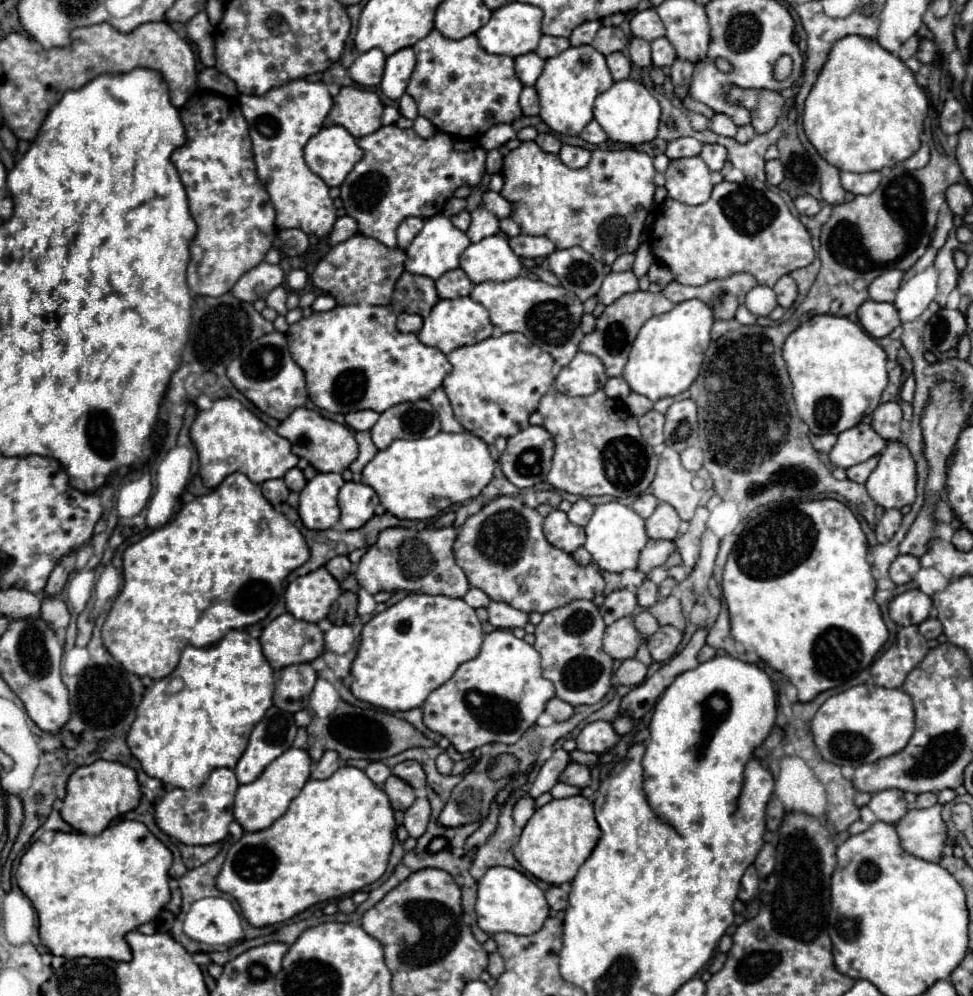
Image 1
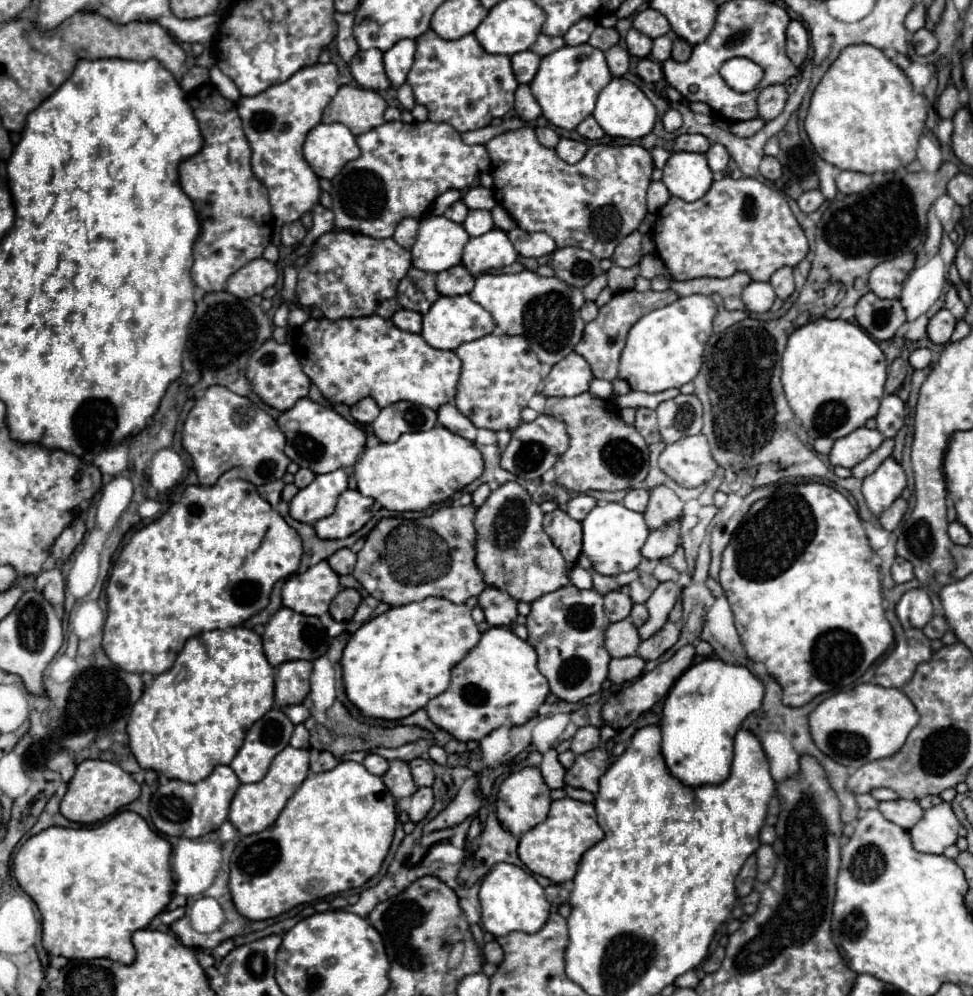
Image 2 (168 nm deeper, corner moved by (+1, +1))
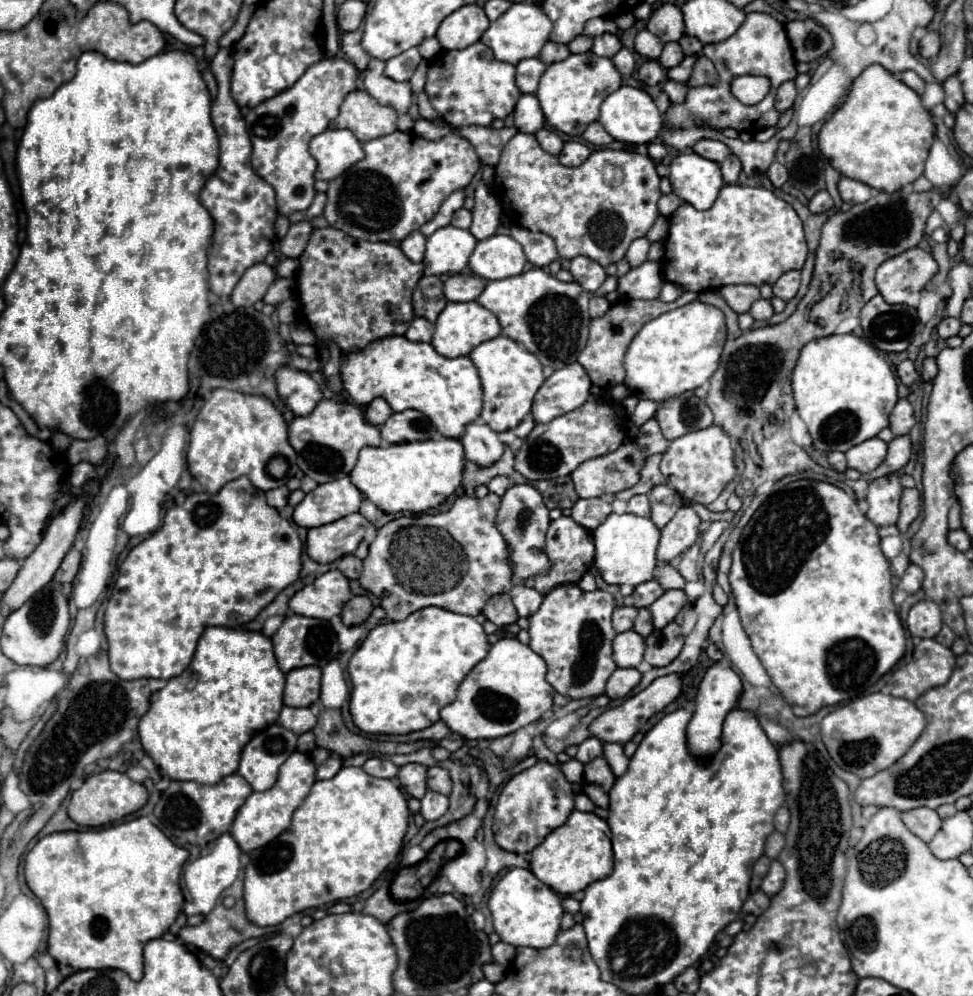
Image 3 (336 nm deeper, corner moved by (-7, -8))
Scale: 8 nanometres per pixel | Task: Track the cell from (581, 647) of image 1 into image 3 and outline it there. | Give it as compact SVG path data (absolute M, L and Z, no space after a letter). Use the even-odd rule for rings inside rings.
M562 584L544 596L540 608L528 618L530 648L540 654L548 664L546 680L552 688L572 700L600 696L606 680L616 670L612 660L612 610L616 602L604 590L582 592L576 584Z

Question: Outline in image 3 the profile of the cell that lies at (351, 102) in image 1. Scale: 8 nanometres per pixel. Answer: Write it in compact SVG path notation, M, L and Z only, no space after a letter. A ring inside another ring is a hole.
M354 90L342 102L334 126L348 128L360 142L368 142L378 136L392 134L396 130L396 118L398 114L394 108L378 104L364 90Z

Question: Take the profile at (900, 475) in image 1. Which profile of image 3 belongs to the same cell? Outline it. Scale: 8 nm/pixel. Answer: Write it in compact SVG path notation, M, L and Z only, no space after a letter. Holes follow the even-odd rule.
M896 474L876 478L868 484L866 518L876 526L892 526L898 520L898 502L902 484Z

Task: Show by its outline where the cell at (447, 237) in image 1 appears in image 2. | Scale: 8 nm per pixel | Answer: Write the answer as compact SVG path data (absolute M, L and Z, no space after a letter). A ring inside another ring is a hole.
M430 215L426 219L420 221L420 229L418 229L418 235L416 235L416 243L412 245L412 265L416 269L422 269L422 271L428 271L428 273L440 273L440 271L446 271L454 265L460 263L460 257L462 257L462 249L464 245L468 243L468 235L466 235L466 229L446 217L436 217L436 215Z

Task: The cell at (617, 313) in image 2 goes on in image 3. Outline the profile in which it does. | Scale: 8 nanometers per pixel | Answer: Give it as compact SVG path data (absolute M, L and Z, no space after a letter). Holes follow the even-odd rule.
M684 292L678 300L674 302L662 302L662 300L620 300L616 304L610 306L610 310L602 316L602 318L594 318L590 322L590 338L588 338L588 344L586 348L580 352L578 356L578 362L584 366L584 370L588 372L592 384L600 386L600 388L612 388L616 384L622 384L624 382L624 366L622 366L622 360L624 360L624 354L632 342L632 338L636 336L636 332L652 318L668 312L668 310L674 310L674 308L680 308L692 300L696 300L698 294L696 292Z

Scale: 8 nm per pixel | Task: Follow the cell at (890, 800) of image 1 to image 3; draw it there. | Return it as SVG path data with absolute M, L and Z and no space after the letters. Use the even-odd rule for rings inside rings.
M914 808L910 812L904 812L902 820L906 828L910 828L910 832L914 832L924 842L930 842L942 828L942 820L932 808Z

